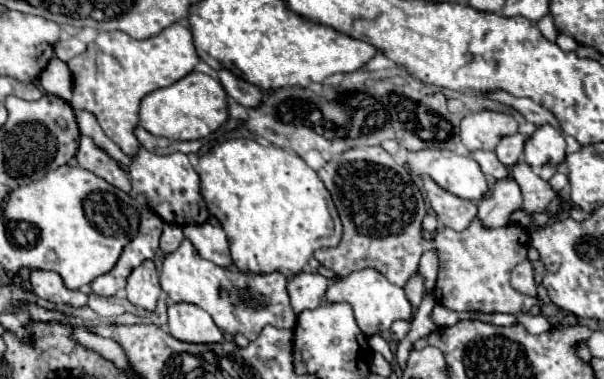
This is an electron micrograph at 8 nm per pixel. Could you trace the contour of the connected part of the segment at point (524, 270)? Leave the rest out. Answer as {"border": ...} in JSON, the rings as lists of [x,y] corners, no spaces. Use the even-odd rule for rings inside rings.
{"border":[[[529,259],[521,261],[513,273],[511,273],[511,287],[525,293],[525,295],[535,295],[537,293],[537,285],[533,279],[533,265]]]}

